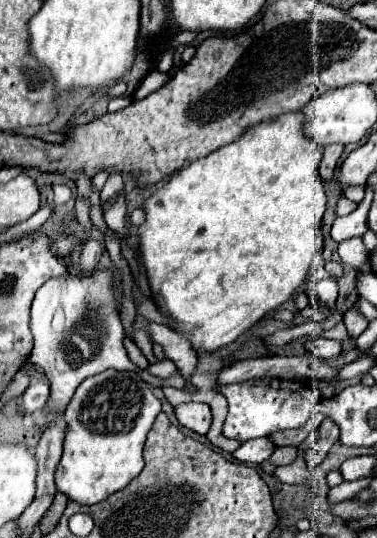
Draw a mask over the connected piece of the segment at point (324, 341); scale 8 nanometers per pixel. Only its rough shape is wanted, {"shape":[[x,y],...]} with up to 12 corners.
{"shape":[[309,337],[305,347],[315,357],[337,357],[341,343],[327,337]]}

